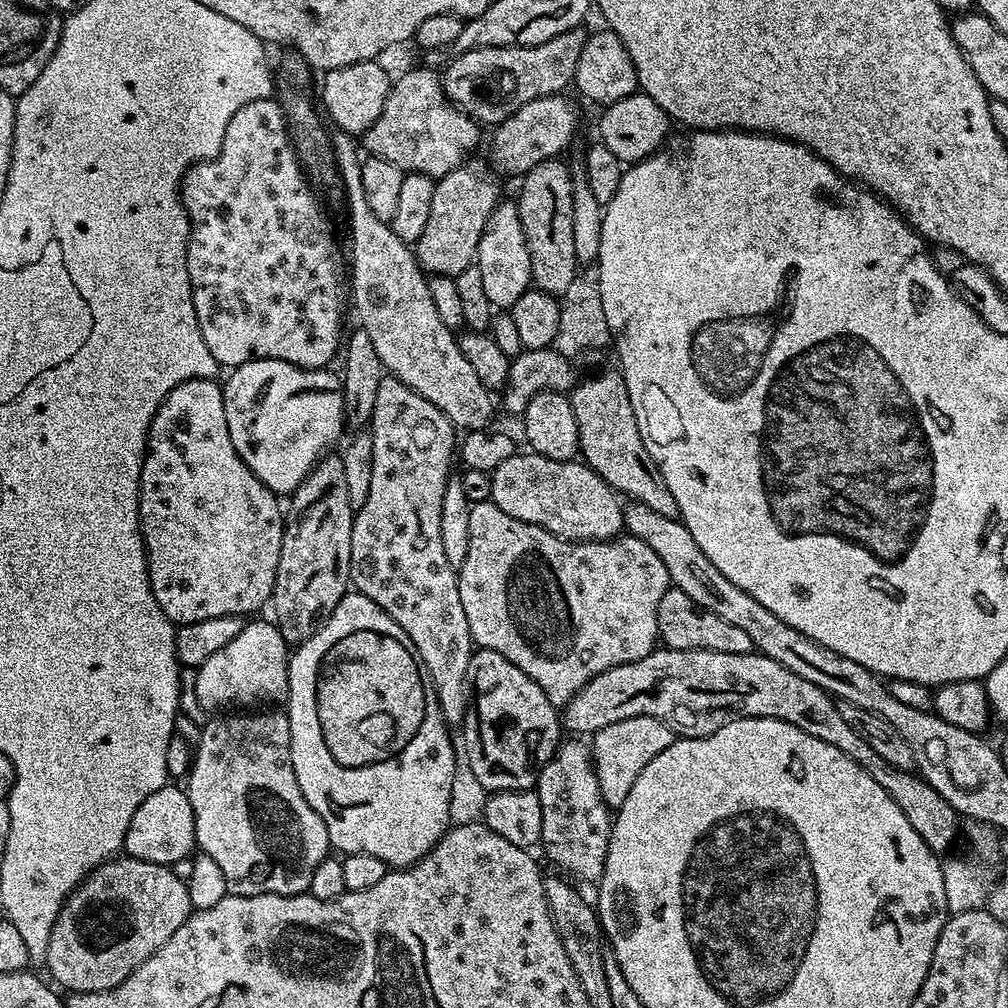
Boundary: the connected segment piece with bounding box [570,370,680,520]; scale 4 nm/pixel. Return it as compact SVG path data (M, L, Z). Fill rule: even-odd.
M619 370L600 372L589 380L581 379L570 393L574 422L578 422L579 455L621 497L637 504L650 506L654 514L662 514L671 520L679 517L678 502L670 494L670 486L662 478L660 468L650 458L650 450L642 442L638 422L634 418L634 406L630 406L630 394L626 390L624 375Z

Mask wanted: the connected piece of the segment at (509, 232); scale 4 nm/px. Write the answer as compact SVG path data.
M508 198L501 199L490 214L486 228L482 230L474 262L478 270L482 270L483 290L486 290L486 298L490 298L493 309L511 310L514 302L518 302L518 298L522 298L522 294L529 291L532 284L530 250L526 250L522 218L511 199L509 201Z

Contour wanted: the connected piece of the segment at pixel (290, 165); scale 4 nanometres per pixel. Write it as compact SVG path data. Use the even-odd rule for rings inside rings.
M275 99L255 100L254 102L246 102L246 106L242 106L242 110L238 110L234 114L234 118L230 118L230 126L226 126L226 138L222 138L222 150L212 160L203 160L201 164L193 164L187 172L184 173L184 180L180 183L180 201L184 204L184 209L188 215L188 225L192 227L188 235L188 253L186 254L186 266L190 274L190 286L192 287L192 297L194 298L194 310L198 314L198 326L202 330L202 339L206 341L206 347L210 350L210 354L214 354L217 365L223 366L225 369L231 370L237 368L240 364L245 364L251 360L281 360L282 362L290 362L299 368L328 368L331 360L337 359L338 351L342 346L342 332L340 336L340 323L344 320L344 300L346 304L346 288L340 285L340 252L336 249L336 240L332 237L332 228L328 225L328 220L324 217L324 212L320 209L320 200L314 193L308 189L309 181L306 179L306 173L300 167L300 159L296 156L296 149L292 147L292 137L288 130L288 122L284 115L284 109Z

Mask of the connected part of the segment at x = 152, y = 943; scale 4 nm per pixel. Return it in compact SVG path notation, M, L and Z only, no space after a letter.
M127 854L117 855L111 860L104 861L104 863L98 865L95 870L89 872L88 875L81 880L80 885L68 895L67 900L64 901L62 910L58 914L54 930L50 930L50 942L48 943L48 949L44 955L43 963L45 965L48 964L49 974L57 980L55 983L59 985L61 989L68 988L67 991L69 993L110 990L114 986L121 984L138 966L142 966L142 962L146 962L146 958L150 958L150 954L154 954L154 950L158 950L158 946L166 946L166 942L170 942L170 934L174 934L174 930L178 930L178 926L182 926L182 922L186 922L186 918L191 916L193 911L194 909L190 902L188 881L178 878L175 867L167 864L156 864L153 860L139 860Z

